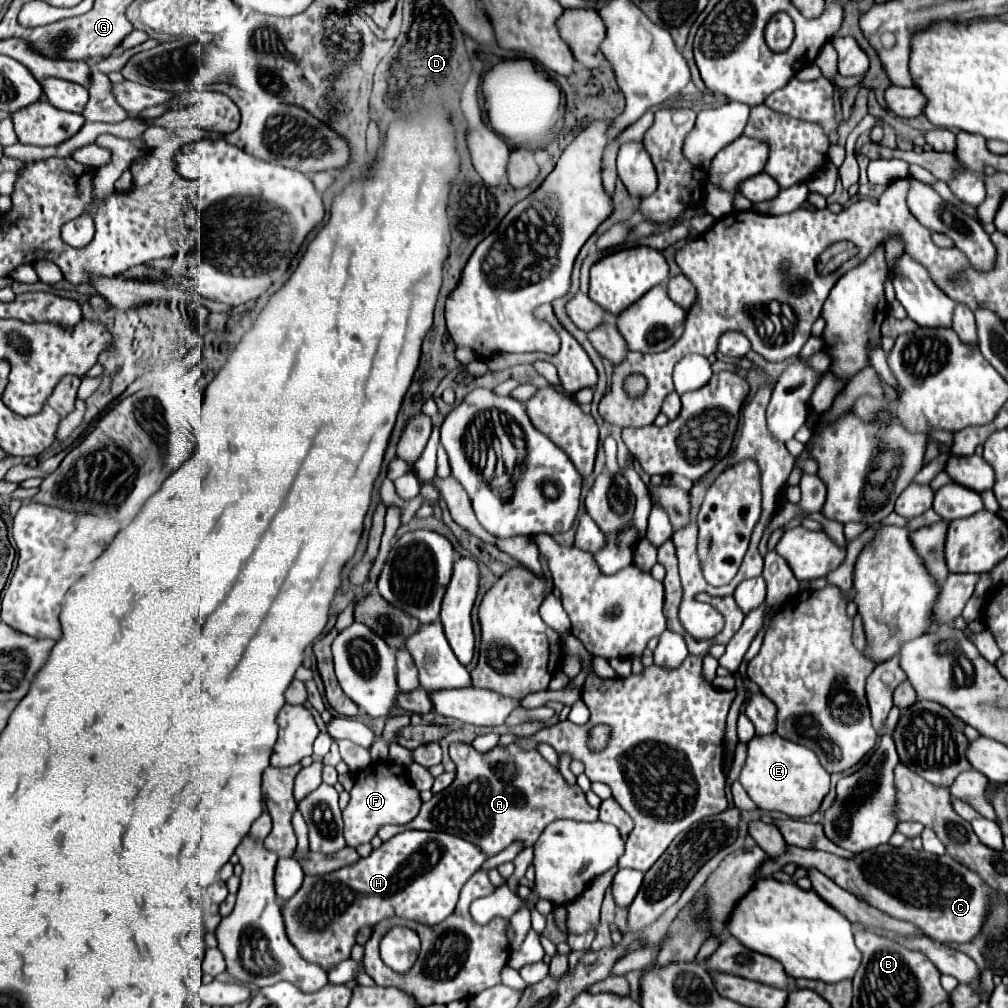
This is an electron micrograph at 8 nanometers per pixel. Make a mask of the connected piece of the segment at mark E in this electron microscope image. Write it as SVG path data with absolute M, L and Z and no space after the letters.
M779 734L751 738L747 762L741 770L739 782L761 810L777 810L791 818L803 818L817 812L821 800L829 792L829 772L819 764L815 752L803 748L801 744L785 740Z

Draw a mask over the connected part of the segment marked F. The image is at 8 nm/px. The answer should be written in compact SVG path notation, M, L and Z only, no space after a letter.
M373 762L355 776L351 788L351 800L343 810L345 822L345 840L347 846L357 848L363 842L371 842L377 830L383 824L407 824L411 822L421 808L421 798L415 786L405 776L405 768L393 762Z

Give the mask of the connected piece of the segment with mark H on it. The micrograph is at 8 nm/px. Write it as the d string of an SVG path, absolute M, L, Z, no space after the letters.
M405 830L393 836L391 840L383 842L367 858L359 858L355 864L349 864L347 868L339 868L323 876L305 876L299 892L291 896L281 910L287 938L303 956L303 960L317 964L329 972L339 962L349 958L351 948L355 946L355 936L363 926L375 926L391 916L403 916L405 920L415 920L427 926L443 922L455 910L461 886L469 880L473 872L481 868L485 858L487 856L477 846L457 836L445 832Z

